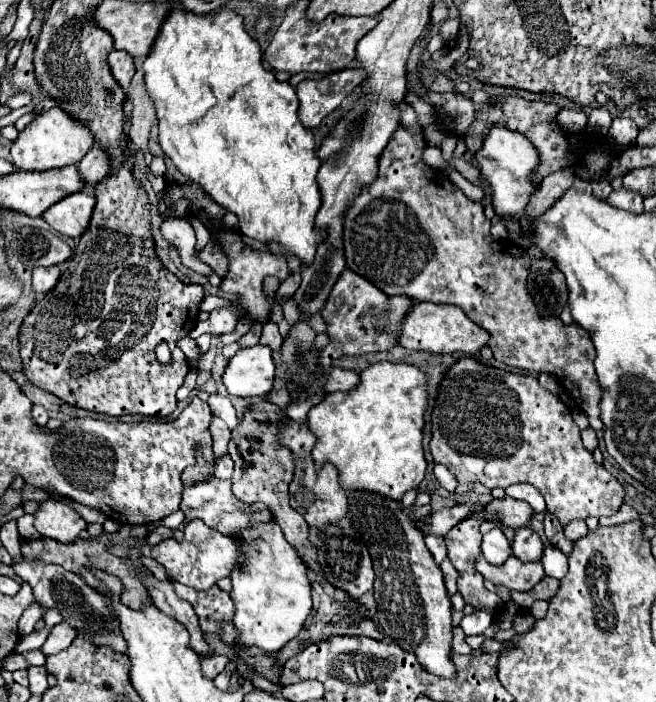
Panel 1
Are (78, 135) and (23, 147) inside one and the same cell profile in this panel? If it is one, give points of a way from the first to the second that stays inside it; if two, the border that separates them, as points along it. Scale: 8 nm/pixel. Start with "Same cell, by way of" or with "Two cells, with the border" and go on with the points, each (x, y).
Same cell, by way of (50, 141)

